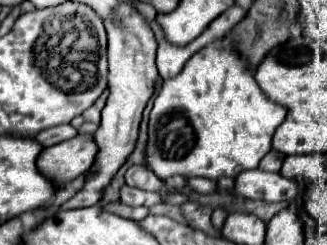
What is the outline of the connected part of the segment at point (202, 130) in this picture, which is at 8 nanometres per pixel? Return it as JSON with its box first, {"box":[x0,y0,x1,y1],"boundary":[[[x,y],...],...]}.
{"box":[144,39,286,181],"boundary":[[[224,39],[214,41],[212,45],[194,53],[184,69],[174,77],[162,83],[160,91],[154,97],[154,107],[148,123],[148,143],[144,151],[144,165],[158,177],[168,179],[180,175],[184,179],[204,177],[218,181],[220,177],[238,177],[238,173],[256,169],[260,159],[270,151],[272,133],[282,125],[286,109],[272,103],[256,85],[254,69],[246,67],[246,61],[234,53],[230,43]]]}

